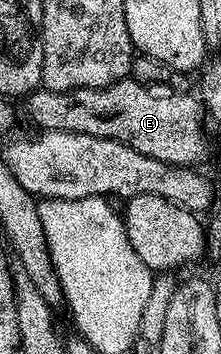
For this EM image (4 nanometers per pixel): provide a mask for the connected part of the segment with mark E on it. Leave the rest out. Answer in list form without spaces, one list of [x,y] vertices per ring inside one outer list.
[[[126,76],[110,86],[84,86],[78,90],[38,88],[28,95],[29,114],[41,130],[66,130],[96,138],[125,142],[171,166],[193,164],[205,150],[205,126],[201,123],[203,106],[185,92],[156,94],[152,85],[135,82]]]

